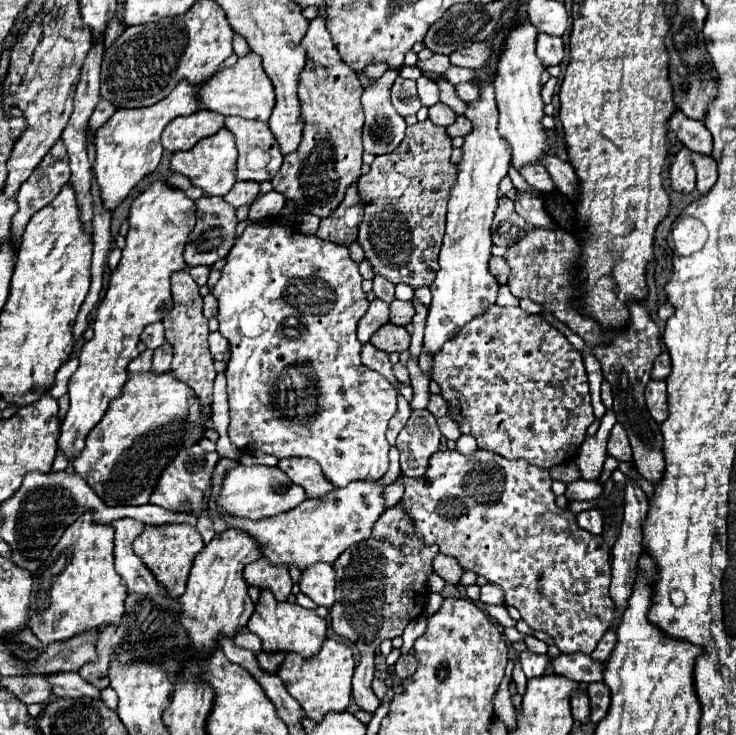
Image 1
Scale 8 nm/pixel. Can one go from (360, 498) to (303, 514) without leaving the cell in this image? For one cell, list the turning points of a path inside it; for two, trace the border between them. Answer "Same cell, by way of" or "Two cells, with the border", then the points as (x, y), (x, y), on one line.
Same cell, by way of (345, 509)

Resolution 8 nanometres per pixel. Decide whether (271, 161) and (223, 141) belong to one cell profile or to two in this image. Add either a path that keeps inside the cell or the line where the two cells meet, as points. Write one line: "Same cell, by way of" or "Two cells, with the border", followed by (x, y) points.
Two cells, with the border (224, 127), (227, 127), (235, 135), (236, 147), (238, 150), (238, 160), (236, 169), (236, 177), (238, 181)

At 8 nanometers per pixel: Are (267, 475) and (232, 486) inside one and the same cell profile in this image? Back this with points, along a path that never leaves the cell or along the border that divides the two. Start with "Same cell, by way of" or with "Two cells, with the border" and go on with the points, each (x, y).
Same cell, by way of (249, 479)

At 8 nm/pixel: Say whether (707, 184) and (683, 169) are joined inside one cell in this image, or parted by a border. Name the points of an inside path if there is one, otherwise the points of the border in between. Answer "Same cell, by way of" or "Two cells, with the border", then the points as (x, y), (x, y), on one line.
Two cells, with the border (691, 152), (690, 159), (692, 160), (696, 172), (695, 190)

